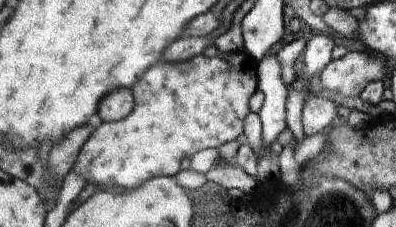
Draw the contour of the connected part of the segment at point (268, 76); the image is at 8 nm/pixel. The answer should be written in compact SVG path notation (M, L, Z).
M276 53L261 58L257 77L258 89L264 93L263 105L258 112L262 127L261 144L268 149L278 134L287 128L285 104L288 88Z

